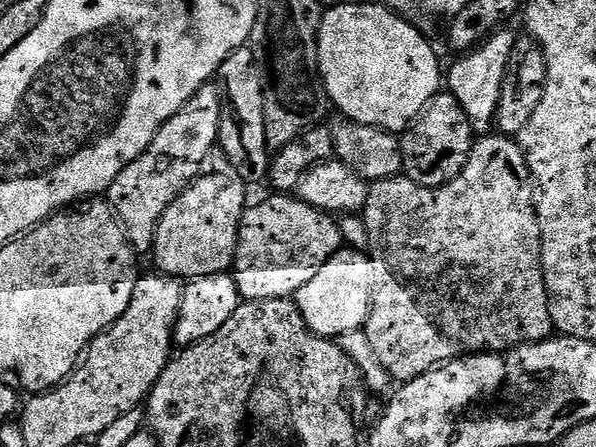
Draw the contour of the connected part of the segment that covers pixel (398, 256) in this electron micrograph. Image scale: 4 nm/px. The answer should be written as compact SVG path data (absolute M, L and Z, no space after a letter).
M482 136L477 139L468 156L468 164L452 180L443 186L421 186L411 178L399 176L385 178L379 182L369 183L366 191L366 205L360 211L360 217L368 228L370 248L368 257L374 264L376 281L374 283L374 303L370 306L370 315L364 331L368 336L372 349L380 364L384 366L395 383L411 382L437 366L452 362L456 358L464 358L472 354L500 354L507 350L515 350L517 346L526 346L529 342L544 342L551 337L554 325L550 319L548 308L548 292L544 284L542 271L542 237L538 223L538 208L534 204L535 188L530 177L530 169L522 148L510 136Z

